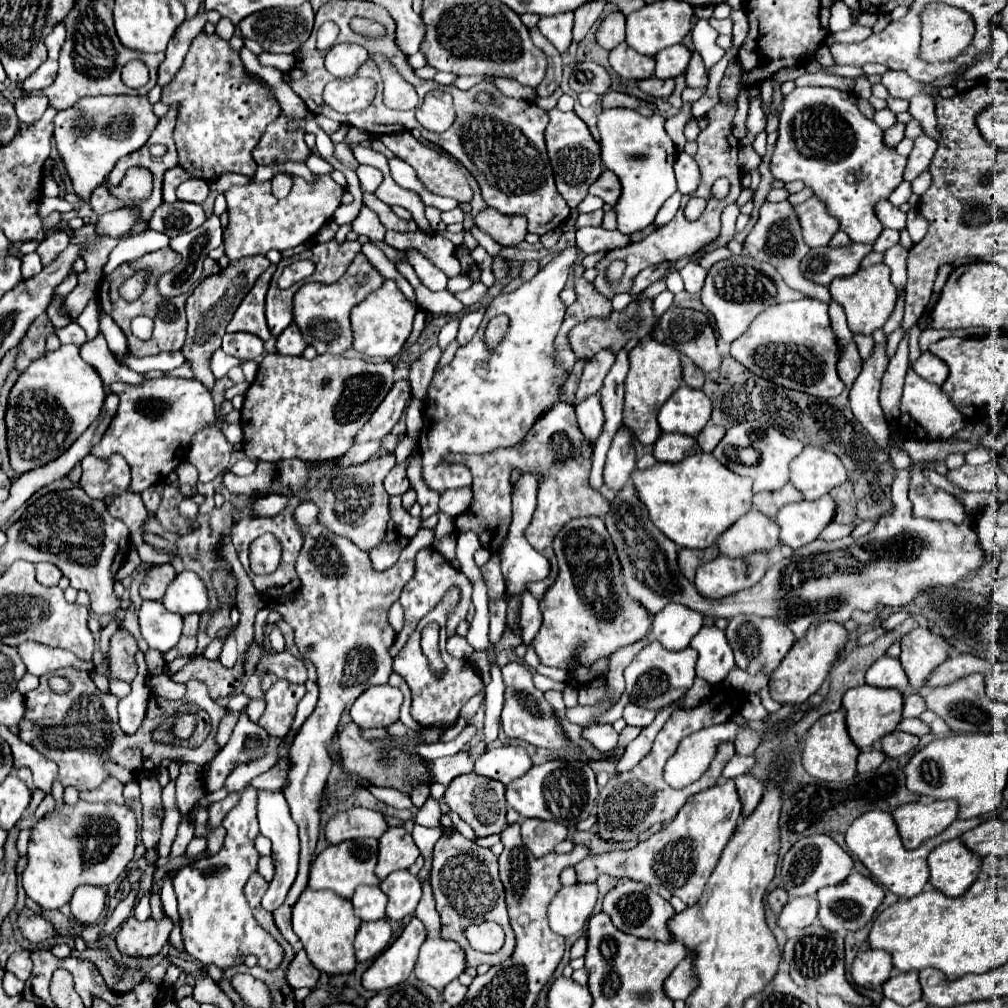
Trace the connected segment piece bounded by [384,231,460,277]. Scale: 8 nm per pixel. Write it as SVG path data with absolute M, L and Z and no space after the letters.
M386 231L384 243L398 251L408 251L408 249L420 251L426 259L430 259L436 267L440 267L450 277L456 277L460 273L460 263L456 259L456 247L452 241L448 241L442 235L428 237L422 231L414 231L414 233Z

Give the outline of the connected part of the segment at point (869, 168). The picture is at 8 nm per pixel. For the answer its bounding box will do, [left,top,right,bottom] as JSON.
[770,87,908,243]

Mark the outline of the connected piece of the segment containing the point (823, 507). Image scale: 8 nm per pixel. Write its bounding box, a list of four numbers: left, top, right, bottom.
[776,495,836,549]

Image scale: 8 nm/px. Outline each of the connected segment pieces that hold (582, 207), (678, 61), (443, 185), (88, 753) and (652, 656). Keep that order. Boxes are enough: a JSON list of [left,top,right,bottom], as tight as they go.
[[578,195,604,213],[656,45,690,79],[380,131,472,203],[20,667,226,791],[624,641,698,709]]

